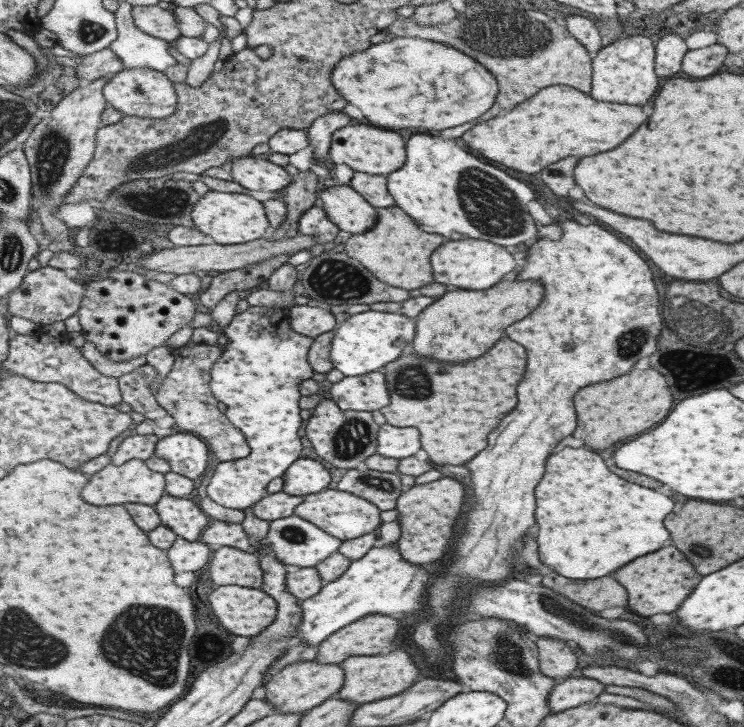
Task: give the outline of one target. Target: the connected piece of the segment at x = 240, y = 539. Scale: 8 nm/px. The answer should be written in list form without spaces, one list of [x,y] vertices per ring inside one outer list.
[[[215,519],[211,520],[211,524],[202,530],[200,535],[200,542],[210,547],[211,551],[221,546],[229,546],[245,552],[251,544],[251,540],[243,532],[240,524],[221,522]]]

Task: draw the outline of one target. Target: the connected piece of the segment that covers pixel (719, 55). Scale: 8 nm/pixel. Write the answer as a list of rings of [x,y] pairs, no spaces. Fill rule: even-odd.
[[[711,44],[697,50],[688,50],[683,55],[681,72],[695,78],[705,78],[715,74],[723,66],[723,58],[727,52],[719,44]]]

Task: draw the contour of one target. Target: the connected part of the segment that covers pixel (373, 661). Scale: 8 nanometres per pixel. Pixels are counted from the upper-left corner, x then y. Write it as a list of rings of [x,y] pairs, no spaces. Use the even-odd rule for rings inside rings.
[[[394,649],[385,655],[350,656],[338,666],[343,670],[344,680],[335,695],[339,700],[349,700],[359,705],[399,694],[409,688],[417,676],[417,668],[413,666],[409,654],[401,652],[401,649]]]

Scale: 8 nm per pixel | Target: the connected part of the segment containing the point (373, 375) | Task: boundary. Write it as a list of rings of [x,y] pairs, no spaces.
[[[381,370],[344,376],[329,389],[330,400],[343,411],[371,412],[389,403],[385,376]]]

